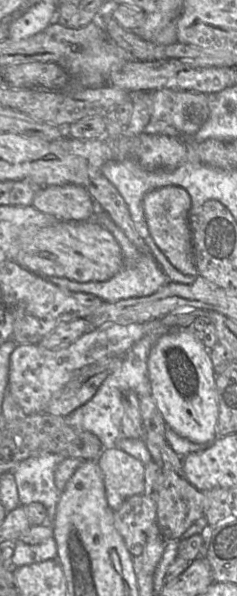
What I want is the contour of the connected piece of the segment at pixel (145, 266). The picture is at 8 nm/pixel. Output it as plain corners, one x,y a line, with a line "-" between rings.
102,211
98,215
97,223
106,228
118,242
123,256
122,269
109,280
101,282
77,282
64,277
49,277
46,278
48,281
68,291
93,294
104,302
149,296
170,282
153,256
141,252
106,212

